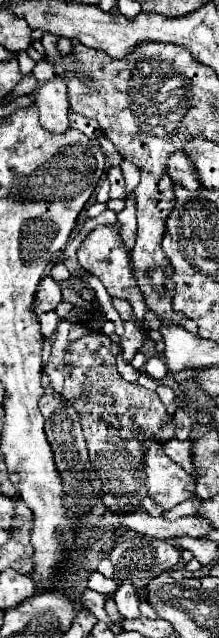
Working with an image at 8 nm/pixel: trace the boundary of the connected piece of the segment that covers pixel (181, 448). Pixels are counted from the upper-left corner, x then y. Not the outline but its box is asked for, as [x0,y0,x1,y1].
[163,438,193,472]

